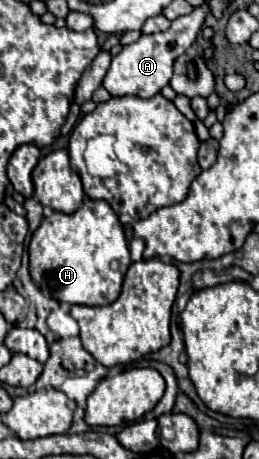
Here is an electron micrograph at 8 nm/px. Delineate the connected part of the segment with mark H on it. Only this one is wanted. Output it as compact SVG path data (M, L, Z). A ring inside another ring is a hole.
M85 198L75 214L53 212L29 240L29 272L49 298L67 304L107 306L119 298L131 256L123 226L105 200Z

